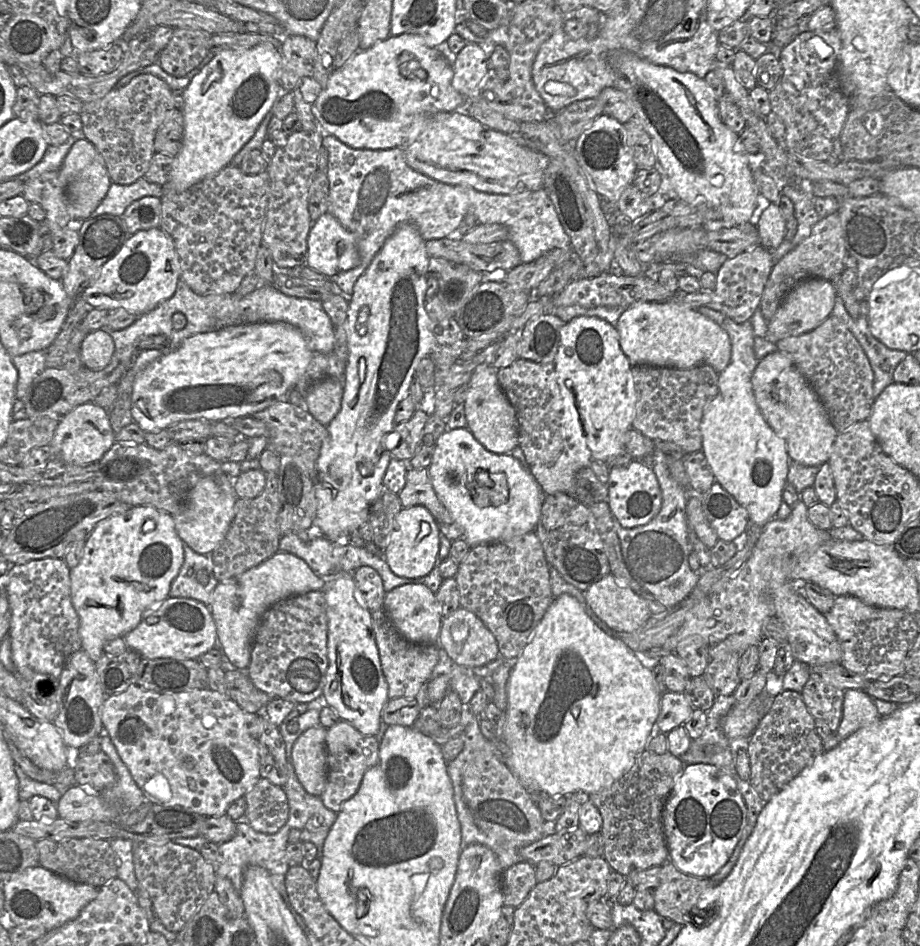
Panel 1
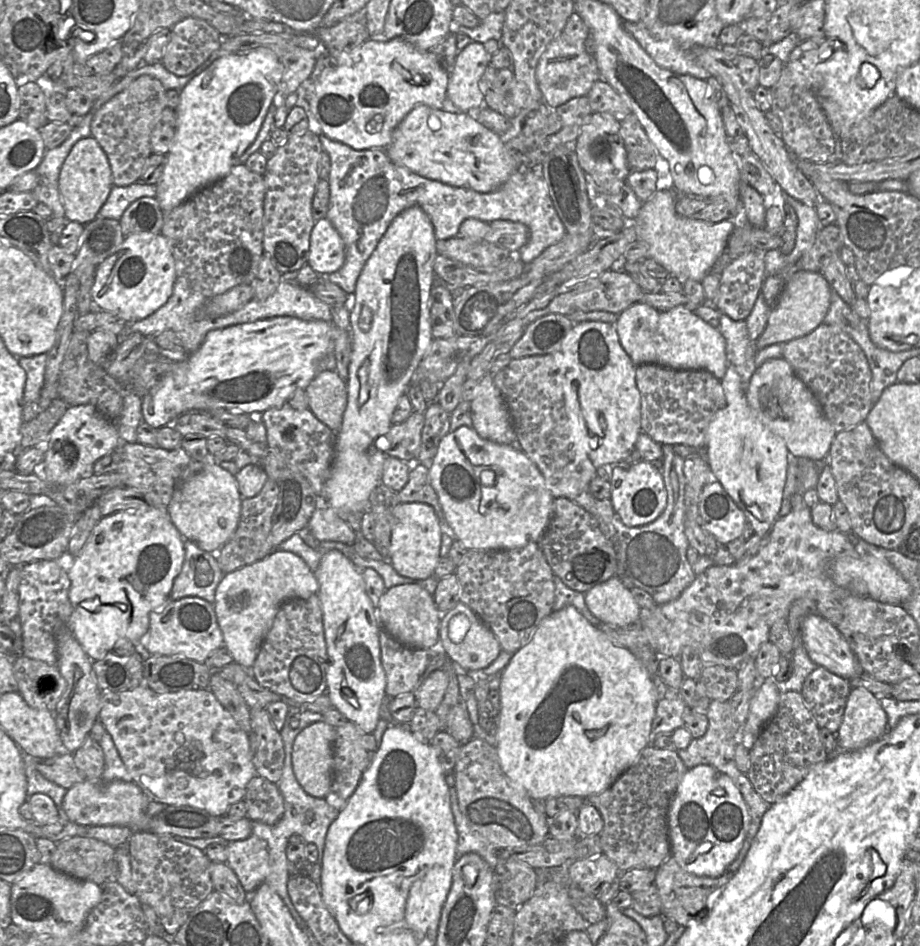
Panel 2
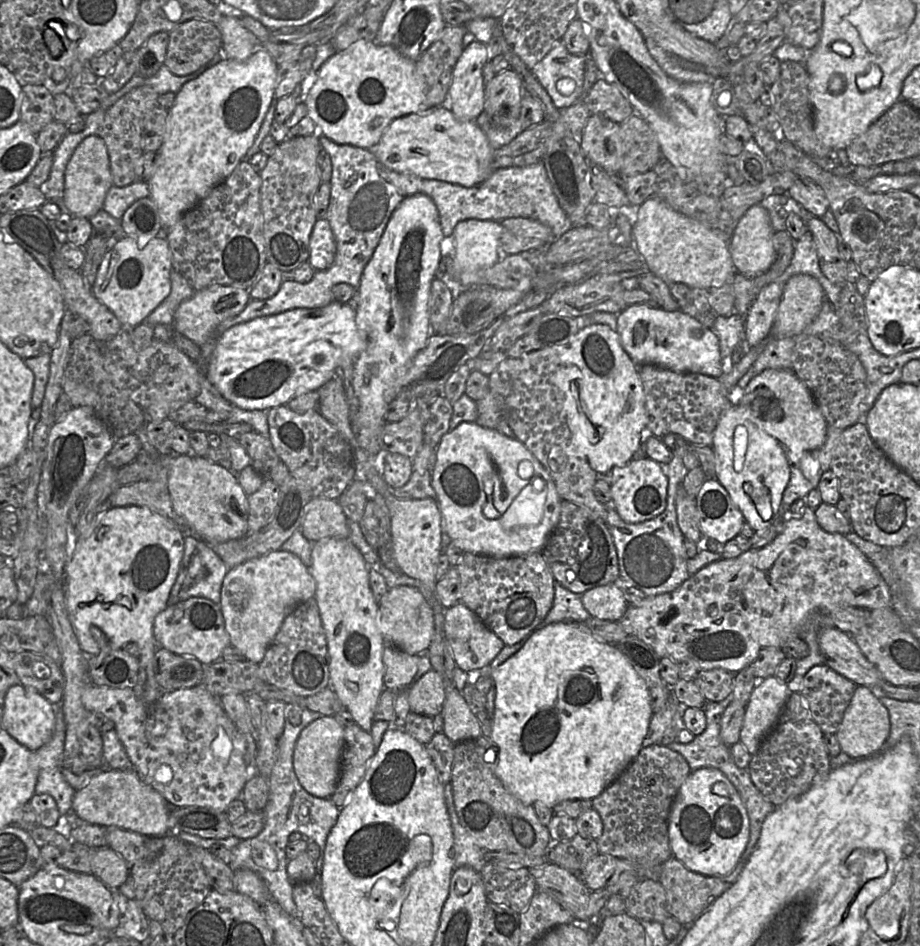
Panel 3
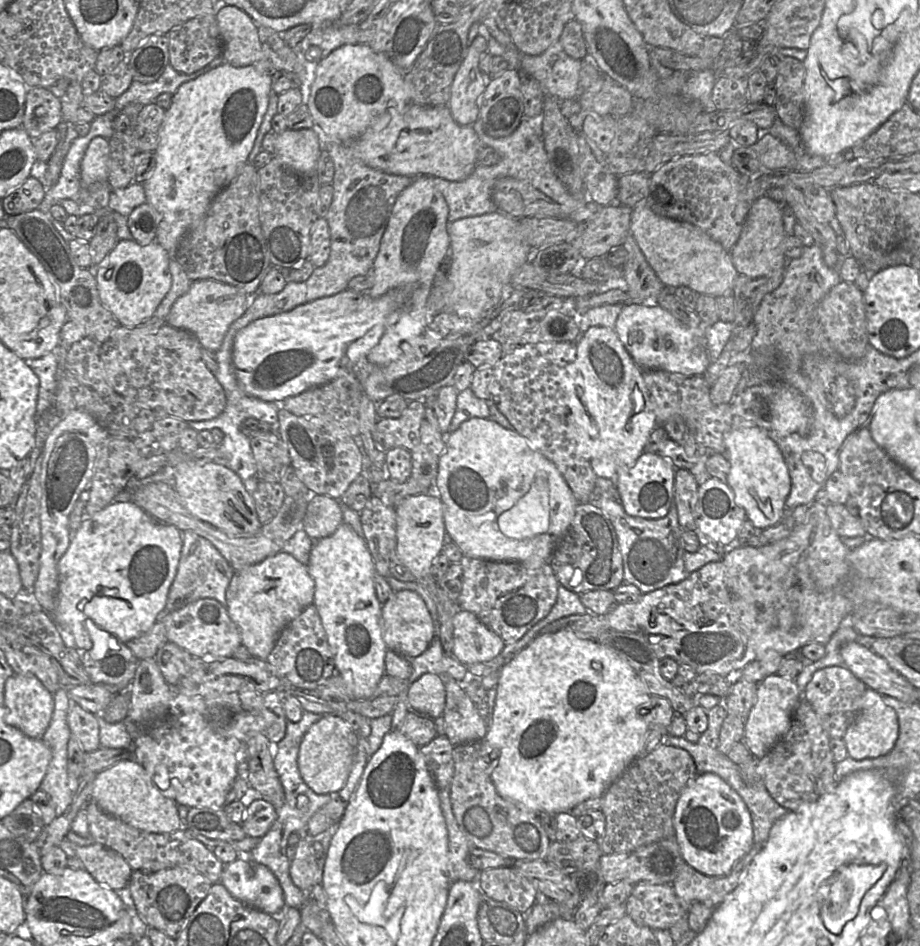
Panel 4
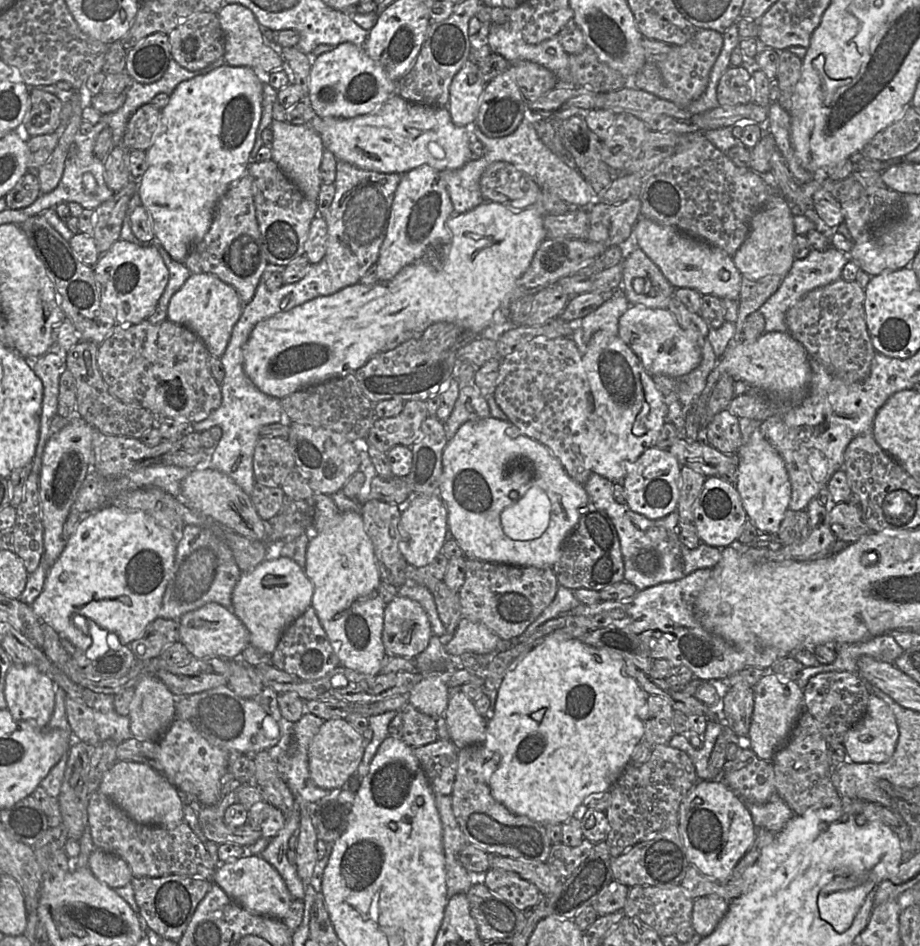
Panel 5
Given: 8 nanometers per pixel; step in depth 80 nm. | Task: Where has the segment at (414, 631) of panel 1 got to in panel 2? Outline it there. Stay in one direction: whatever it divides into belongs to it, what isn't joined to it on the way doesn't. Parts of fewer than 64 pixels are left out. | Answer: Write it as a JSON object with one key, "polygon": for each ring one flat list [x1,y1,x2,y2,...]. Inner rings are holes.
{"polygon":[[400,584,386,589,377,607,381,628,405,646,416,649,431,649,440,644,442,613,434,597,418,584]]}

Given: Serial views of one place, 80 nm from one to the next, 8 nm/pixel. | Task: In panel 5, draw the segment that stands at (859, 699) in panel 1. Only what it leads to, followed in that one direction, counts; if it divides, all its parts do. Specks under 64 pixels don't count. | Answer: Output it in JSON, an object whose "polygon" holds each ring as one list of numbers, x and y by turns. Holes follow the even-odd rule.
{"polygon":[[871,693,863,719,851,728,843,741,848,760,855,763,884,763,894,754,899,728,891,708]]}

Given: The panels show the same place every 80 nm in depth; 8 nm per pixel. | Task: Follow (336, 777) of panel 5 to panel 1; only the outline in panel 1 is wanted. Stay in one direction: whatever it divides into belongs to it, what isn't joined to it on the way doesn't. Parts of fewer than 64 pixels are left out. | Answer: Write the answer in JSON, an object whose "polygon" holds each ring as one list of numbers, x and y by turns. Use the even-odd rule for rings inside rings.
{"polygon":[[318,725,304,731,292,748,295,774,307,793,321,796,327,779,326,728]]}

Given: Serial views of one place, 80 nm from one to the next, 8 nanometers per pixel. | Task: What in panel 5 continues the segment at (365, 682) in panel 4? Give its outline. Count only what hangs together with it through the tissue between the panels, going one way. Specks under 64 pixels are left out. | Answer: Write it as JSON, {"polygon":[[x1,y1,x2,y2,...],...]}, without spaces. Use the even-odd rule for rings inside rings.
{"polygon":[[340,512,309,540,304,572,314,586,311,605,338,655,340,665,362,674,379,674,387,655,382,641,386,603,379,593,382,579,372,541,360,513]]}

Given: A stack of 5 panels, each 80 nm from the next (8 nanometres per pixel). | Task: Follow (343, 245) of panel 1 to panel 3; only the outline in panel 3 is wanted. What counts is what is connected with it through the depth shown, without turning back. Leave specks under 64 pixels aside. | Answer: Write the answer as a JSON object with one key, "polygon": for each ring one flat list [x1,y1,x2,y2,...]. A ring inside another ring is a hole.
{"polygon":[[326,218,316,220,310,236,308,262,316,270,330,268,335,260,336,241]]}

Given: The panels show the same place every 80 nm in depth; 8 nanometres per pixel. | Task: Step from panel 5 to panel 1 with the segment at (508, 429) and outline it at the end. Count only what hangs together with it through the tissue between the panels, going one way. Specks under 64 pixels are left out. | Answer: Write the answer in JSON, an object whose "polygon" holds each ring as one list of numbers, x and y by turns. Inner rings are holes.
{"polygon":[[468,428,447,429,439,437,428,471,438,498,462,527,463,539,470,547,506,542,535,531,546,496,541,486,518,459,488,451]]}

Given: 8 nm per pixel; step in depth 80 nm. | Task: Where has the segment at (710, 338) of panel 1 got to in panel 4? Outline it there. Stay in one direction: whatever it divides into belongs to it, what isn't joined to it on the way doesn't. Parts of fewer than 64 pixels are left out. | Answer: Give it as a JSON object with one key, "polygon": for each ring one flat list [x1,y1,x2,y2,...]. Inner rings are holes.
{"polygon":[[626,303,617,318,615,331,634,362,643,370,664,370,683,375,704,375,711,364,707,340,704,337,707,326,701,321,698,328,688,328,659,305]]}

